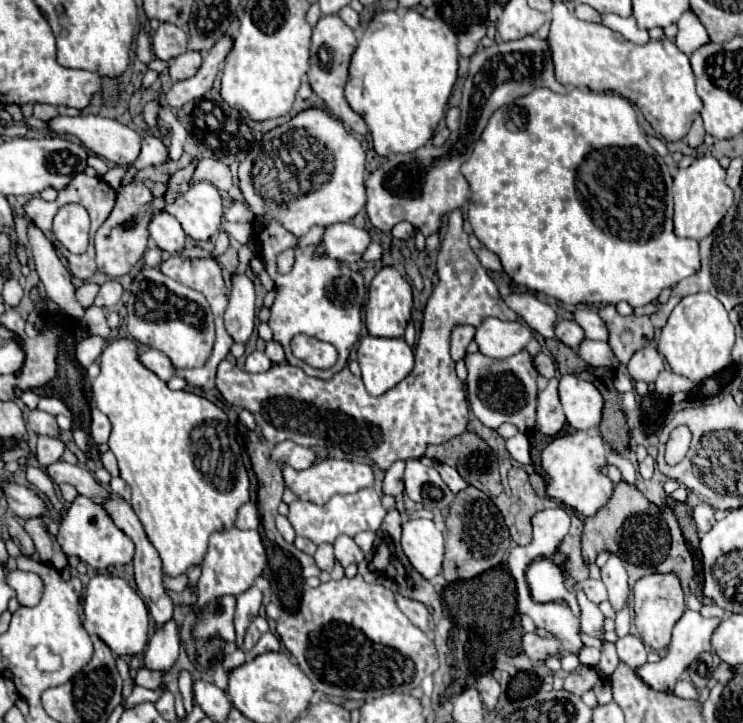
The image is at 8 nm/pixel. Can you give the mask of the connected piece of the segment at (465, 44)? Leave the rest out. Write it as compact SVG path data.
M471 25L465 33L459 35L459 53L471 57L477 51L479 41L485 37L485 25Z

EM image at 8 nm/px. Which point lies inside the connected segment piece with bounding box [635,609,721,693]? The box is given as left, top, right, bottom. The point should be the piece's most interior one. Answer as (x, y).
(691, 635)

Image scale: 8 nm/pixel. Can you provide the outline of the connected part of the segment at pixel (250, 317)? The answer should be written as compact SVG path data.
M247 275L233 277L231 297L225 311L225 329L235 343L247 343L255 327L255 287Z

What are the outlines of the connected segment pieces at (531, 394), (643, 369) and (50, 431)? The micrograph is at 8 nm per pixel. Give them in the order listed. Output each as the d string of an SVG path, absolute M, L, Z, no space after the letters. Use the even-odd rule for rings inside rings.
M527 349L507 357L507 359L485 359L483 355L477 355L481 359L473 359L473 355L465 355L465 365L467 365L467 399L471 405L471 411L475 413L475 417L491 427L497 429L503 423L513 423L521 433L527 433L535 427L535 405L537 405L537 369L533 363L533 355L529 355Z
M651 345L643 347L639 349L639 353L635 353L635 357L631 357L631 361L627 363L627 371L635 381L653 383L655 377L663 371L663 357Z
M33 409L29 413L27 429L37 433L37 435L49 435L49 437L57 437L59 435L59 427L55 423L55 417L45 413L45 411L39 411L39 409Z

